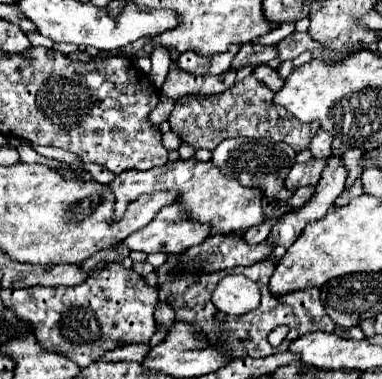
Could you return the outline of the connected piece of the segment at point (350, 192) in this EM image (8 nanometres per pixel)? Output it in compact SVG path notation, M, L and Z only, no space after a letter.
M356 179L352 187L346 187L346 189L344 189L344 193L340 193L340 197L336 199L336 207L346 205L350 199L354 199L354 197L358 197L360 195L362 195L362 182L361 179Z

